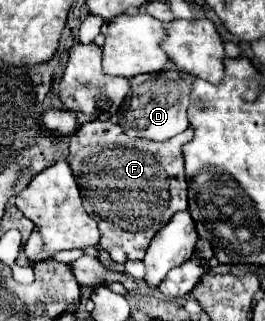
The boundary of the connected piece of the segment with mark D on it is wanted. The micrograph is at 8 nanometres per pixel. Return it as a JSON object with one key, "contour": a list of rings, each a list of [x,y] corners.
{"contour":[[[162,70],[156,74],[138,74],[130,78],[130,84],[130,92],[118,110],[118,124],[128,136],[146,140],[168,140],[190,126],[186,118],[186,110],[190,104],[190,84],[180,72]]]}

